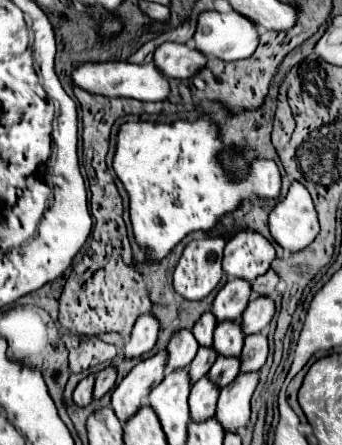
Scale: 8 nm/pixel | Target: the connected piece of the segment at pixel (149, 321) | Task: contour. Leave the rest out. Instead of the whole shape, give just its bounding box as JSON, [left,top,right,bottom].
[125,311,157,357]

